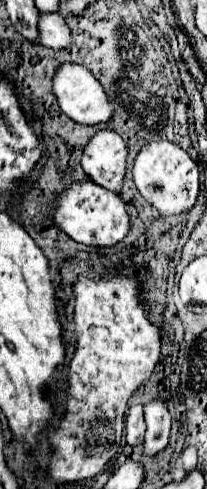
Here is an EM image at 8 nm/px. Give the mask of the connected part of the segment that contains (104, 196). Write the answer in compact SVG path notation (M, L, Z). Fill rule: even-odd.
M91 179L71 183L71 187L55 199L53 221L59 225L73 241L89 245L89 247L113 247L121 243L129 235L129 215L125 211L125 203L117 193L109 193L107 189L97 187Z

